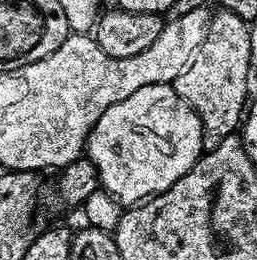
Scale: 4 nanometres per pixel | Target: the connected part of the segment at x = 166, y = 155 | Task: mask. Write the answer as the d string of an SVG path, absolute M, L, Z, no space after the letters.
M172 84L142 86L142 90L134 90L134 94L130 94L130 98L122 98L122 102L114 102L114 106L110 106L110 110L106 110L106 114L102 114L102 118L98 118L98 122L90 130L88 143L86 145L87 159L92 160L94 166L98 170L100 188L110 193L121 206L135 206L150 199L152 196L157 196L166 190L170 190L170 186L174 186L174 182L178 182L178 178L182 178L182 174L186 174L191 170L194 166L194 162L200 159L204 151L204 131L202 130L202 122L198 118L198 114L190 106L190 102L186 102L186 98L182 98L177 94Z

